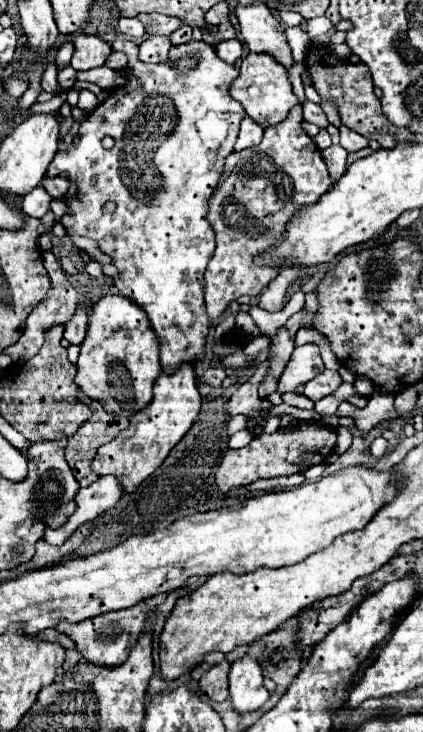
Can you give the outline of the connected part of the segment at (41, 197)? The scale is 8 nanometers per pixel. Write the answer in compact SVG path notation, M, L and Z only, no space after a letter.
M35 187L27 195L23 195L21 209L31 217L43 217L49 211L49 203L51 203L51 197L47 195L47 191L43 187Z

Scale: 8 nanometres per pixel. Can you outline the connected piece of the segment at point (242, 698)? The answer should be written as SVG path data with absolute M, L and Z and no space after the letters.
M241 657L231 663L229 671L229 701L239 715L257 711L269 699L263 687L261 667L253 657Z

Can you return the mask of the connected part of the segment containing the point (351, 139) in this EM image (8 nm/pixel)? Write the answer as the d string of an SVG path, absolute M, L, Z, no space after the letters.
M341 125L341 127L339 127L339 133L341 133L341 147L345 147L349 153L367 147L367 139L361 137L359 133L353 133L349 127Z

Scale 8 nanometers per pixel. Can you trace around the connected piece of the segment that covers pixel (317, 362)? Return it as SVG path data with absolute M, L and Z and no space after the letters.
M315 343L295 347L283 375L279 377L279 393L295 391L299 385L317 377L323 369L325 367L323 367L323 361L319 355L319 347Z

